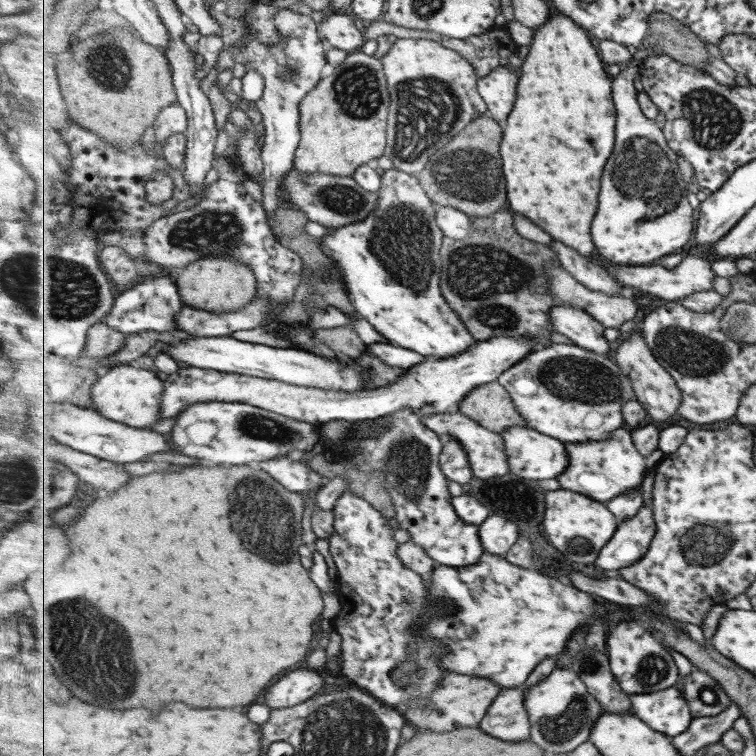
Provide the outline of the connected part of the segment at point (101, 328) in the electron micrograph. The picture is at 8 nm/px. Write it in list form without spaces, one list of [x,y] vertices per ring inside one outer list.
[[[105,322],[96,324],[89,331],[84,356],[108,358],[125,344],[127,337],[127,334],[115,330]]]

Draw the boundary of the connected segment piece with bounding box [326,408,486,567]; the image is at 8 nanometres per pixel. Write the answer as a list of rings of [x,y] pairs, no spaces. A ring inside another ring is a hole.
[[[411,408],[393,412],[383,417],[383,421],[387,429],[361,439],[354,450],[345,448],[345,442],[349,440],[347,434],[326,454],[339,455],[338,462],[353,462],[363,472],[375,474],[377,471],[386,476],[386,489],[396,510],[396,528],[407,531],[411,540],[427,551],[437,567],[477,564],[486,553],[480,526],[464,522],[452,503],[450,480],[440,467],[443,438],[425,426],[419,414]]]

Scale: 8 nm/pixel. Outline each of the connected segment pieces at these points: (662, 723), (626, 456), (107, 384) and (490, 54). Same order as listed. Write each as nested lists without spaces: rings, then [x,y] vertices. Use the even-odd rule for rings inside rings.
[[[680,686],[653,694],[632,694],[630,697],[632,712],[644,719],[653,730],[670,737],[687,731],[695,719]]]
[[[629,427],[617,429],[612,437],[601,442],[569,444],[569,454],[573,454],[573,462],[569,462],[569,470],[561,474],[561,478],[557,478],[561,488],[584,494],[602,503],[608,503],[615,497],[641,488],[645,478],[654,473],[657,463],[663,462],[666,456],[661,450],[657,450],[651,457],[641,455]]]
[[[117,365],[102,372],[99,381],[93,386],[93,401],[97,413],[129,426],[149,429],[161,417],[161,402],[164,401],[165,381],[156,370]]]
[[[494,25],[481,36],[478,34],[463,40],[441,36],[441,44],[469,59],[481,77],[497,68],[512,68],[507,64],[507,58],[515,55],[520,47],[505,25]]]

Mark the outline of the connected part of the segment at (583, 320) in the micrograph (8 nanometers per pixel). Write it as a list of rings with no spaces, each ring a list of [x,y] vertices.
[[[559,305],[551,312],[556,332],[568,337],[581,348],[607,356],[611,344],[605,338],[605,325],[583,309]]]

